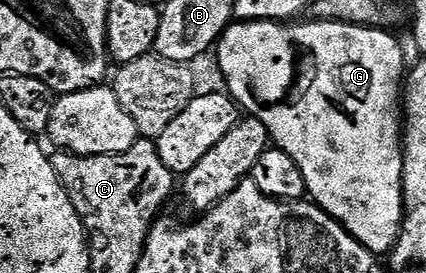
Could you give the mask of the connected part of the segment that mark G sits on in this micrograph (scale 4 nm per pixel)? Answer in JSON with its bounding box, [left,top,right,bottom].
[219,20,405,256]

